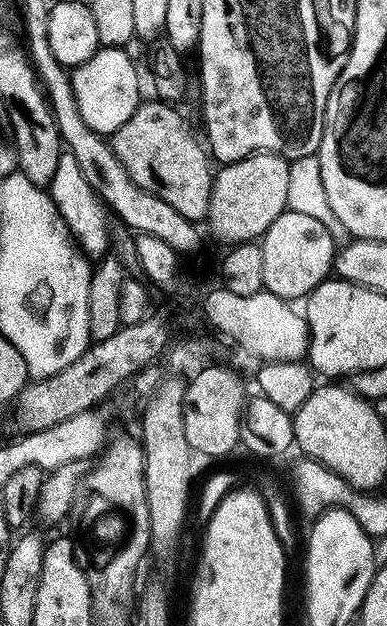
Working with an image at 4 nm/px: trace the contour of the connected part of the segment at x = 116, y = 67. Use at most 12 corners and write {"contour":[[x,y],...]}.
{"contour":[[123,47],[72,68],[75,105],[112,137],[142,98]]}

